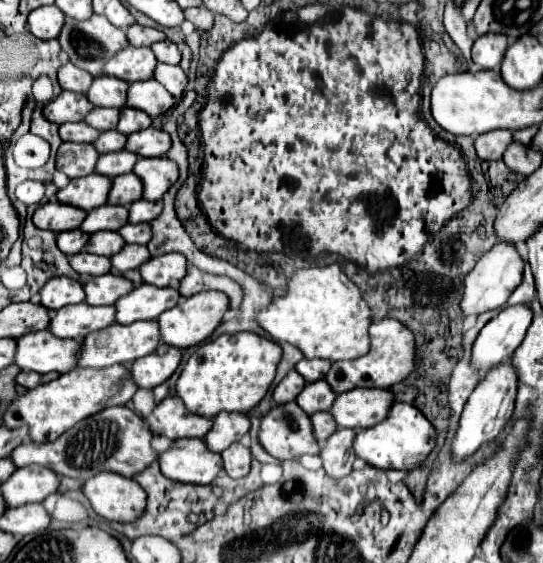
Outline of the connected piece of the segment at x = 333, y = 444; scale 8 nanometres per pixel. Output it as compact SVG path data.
M336 429L320 449L320 459L328 477L340 479L352 471L352 463L356 459L352 451L354 435L356 433L352 429Z

